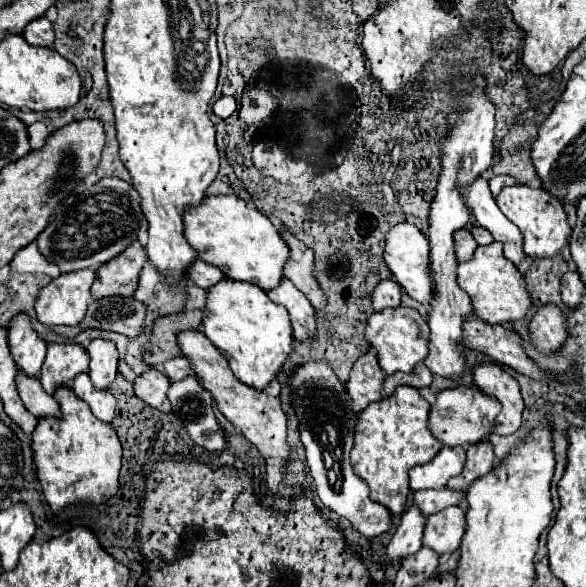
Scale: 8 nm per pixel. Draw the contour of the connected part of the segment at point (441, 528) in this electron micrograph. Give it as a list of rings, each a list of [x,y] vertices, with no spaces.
[[[449,506],[427,518],[423,546],[435,550],[437,554],[455,552],[461,544],[465,532],[465,512],[461,506]]]

